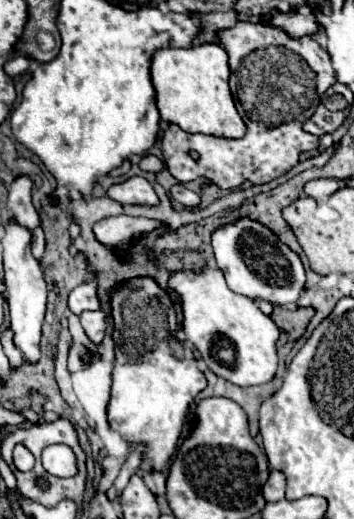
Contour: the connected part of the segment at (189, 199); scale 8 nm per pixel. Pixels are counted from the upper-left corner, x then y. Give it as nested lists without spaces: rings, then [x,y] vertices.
[[[182,184],[172,186],[172,188],[170,188],[170,196],[176,198],[176,200],[178,200],[182,206],[186,206],[186,208],[196,208],[196,206],[200,204],[200,196],[198,196],[196,192],[184,188]]]

